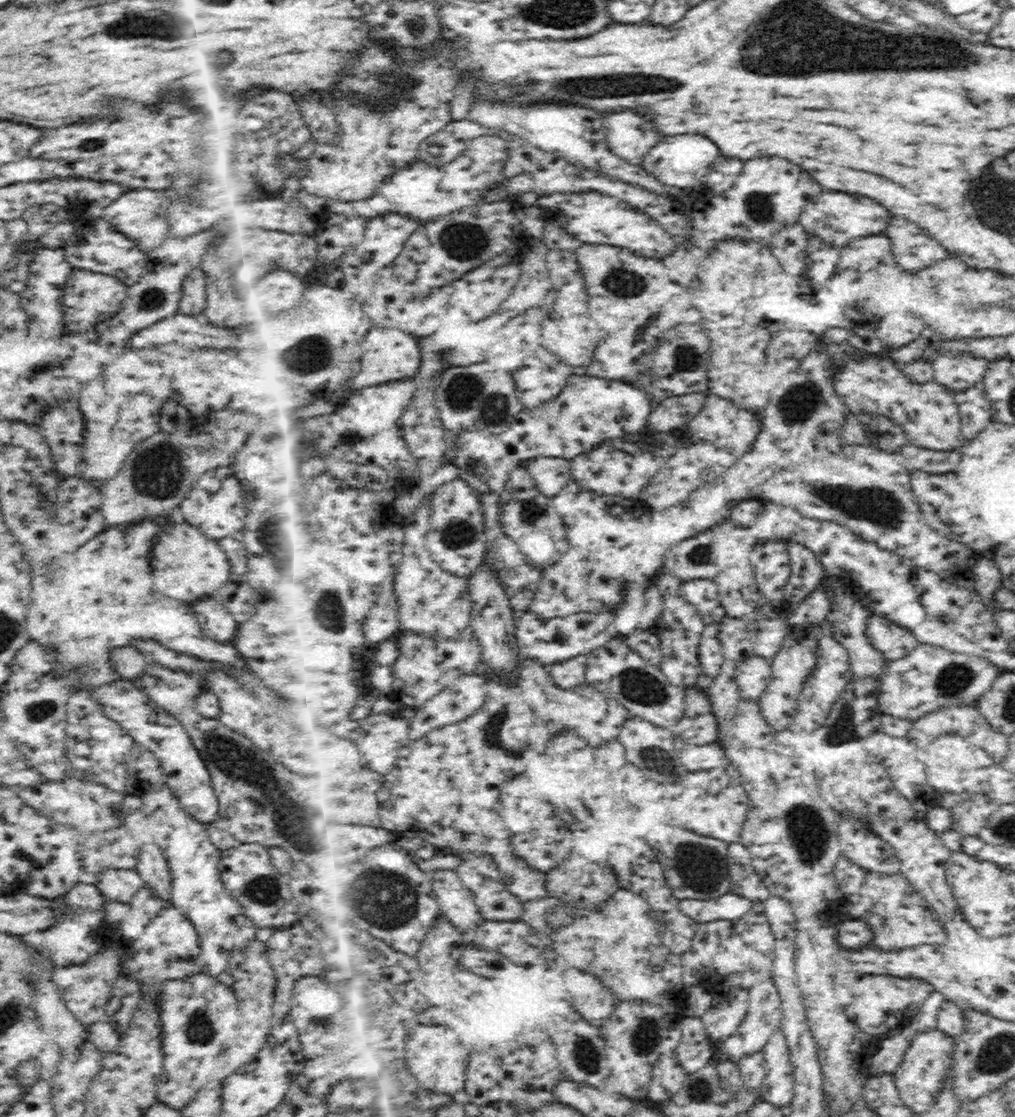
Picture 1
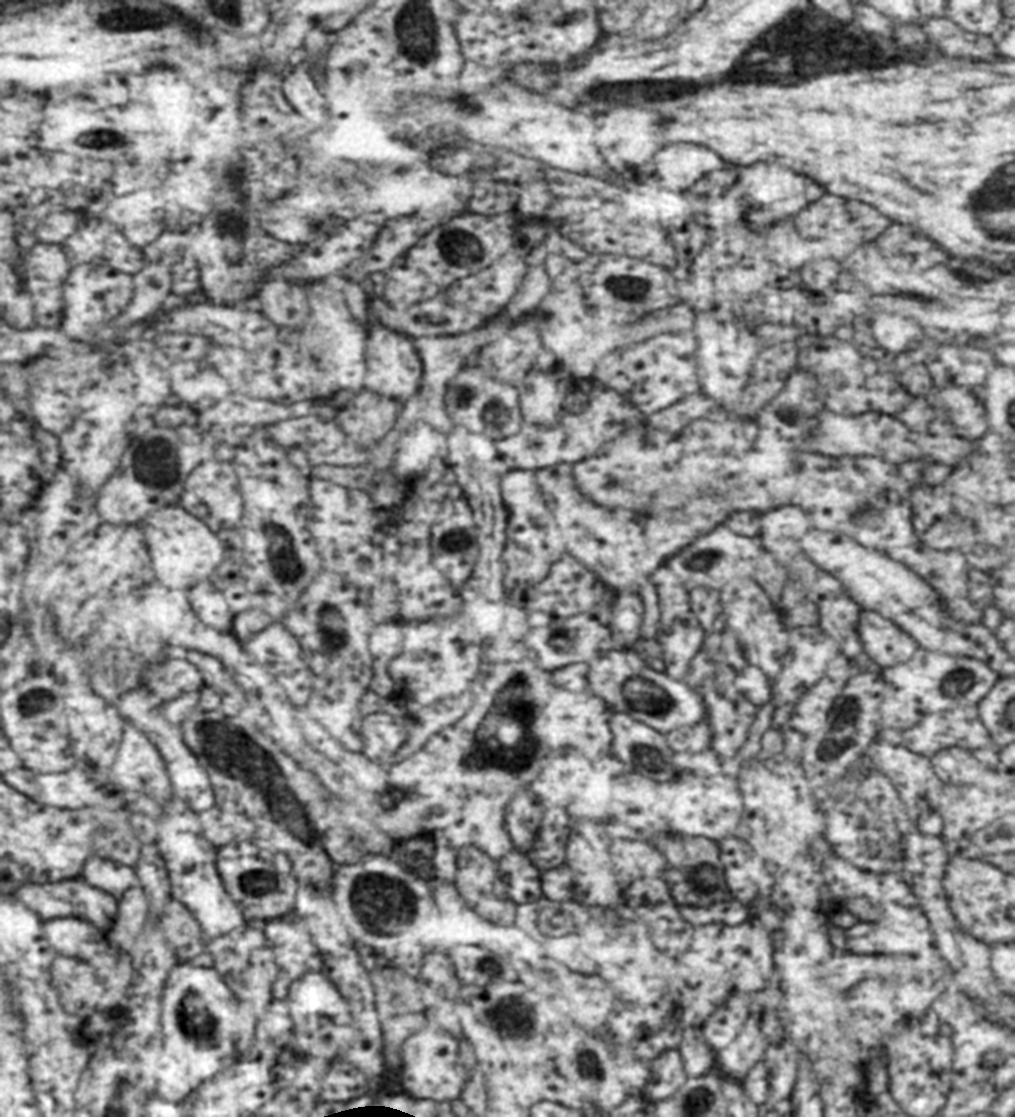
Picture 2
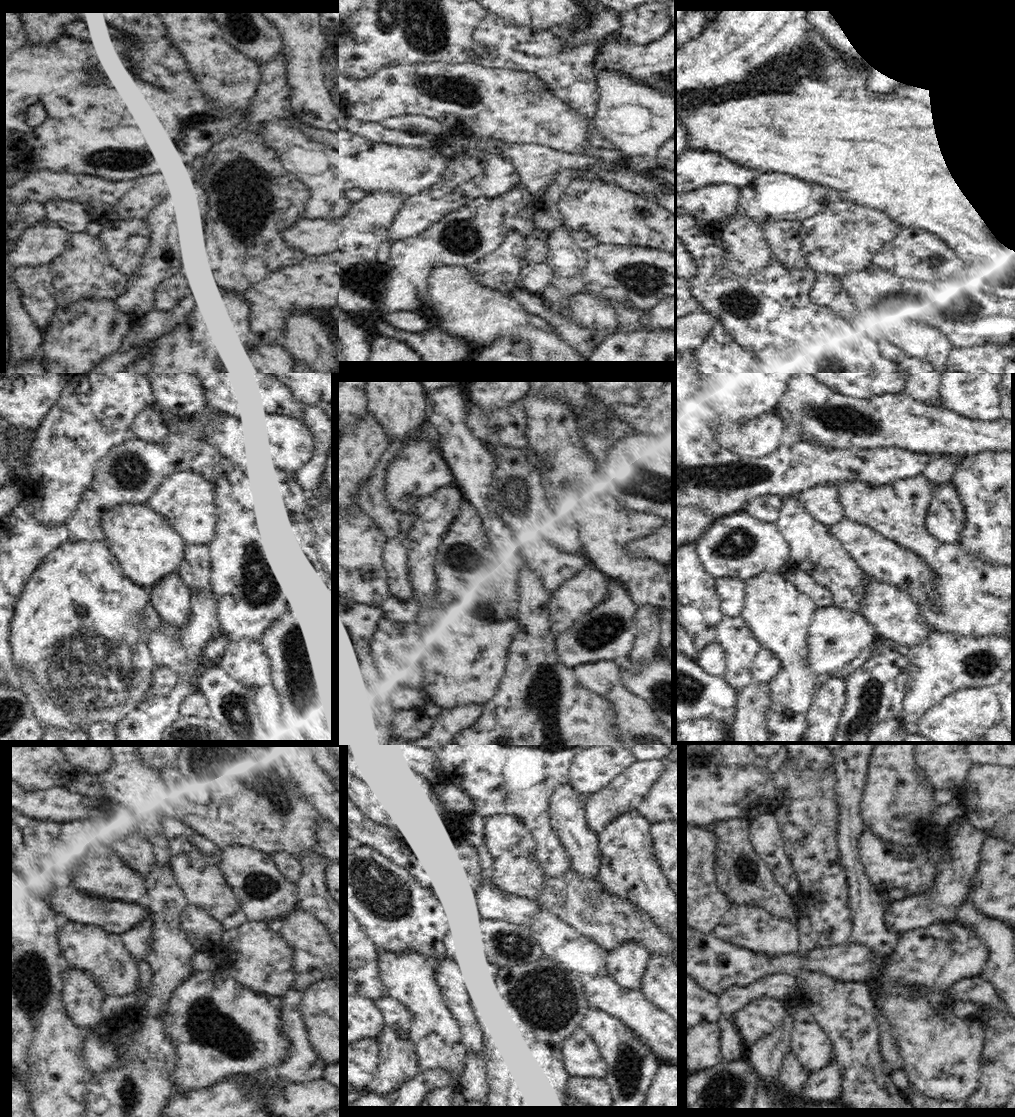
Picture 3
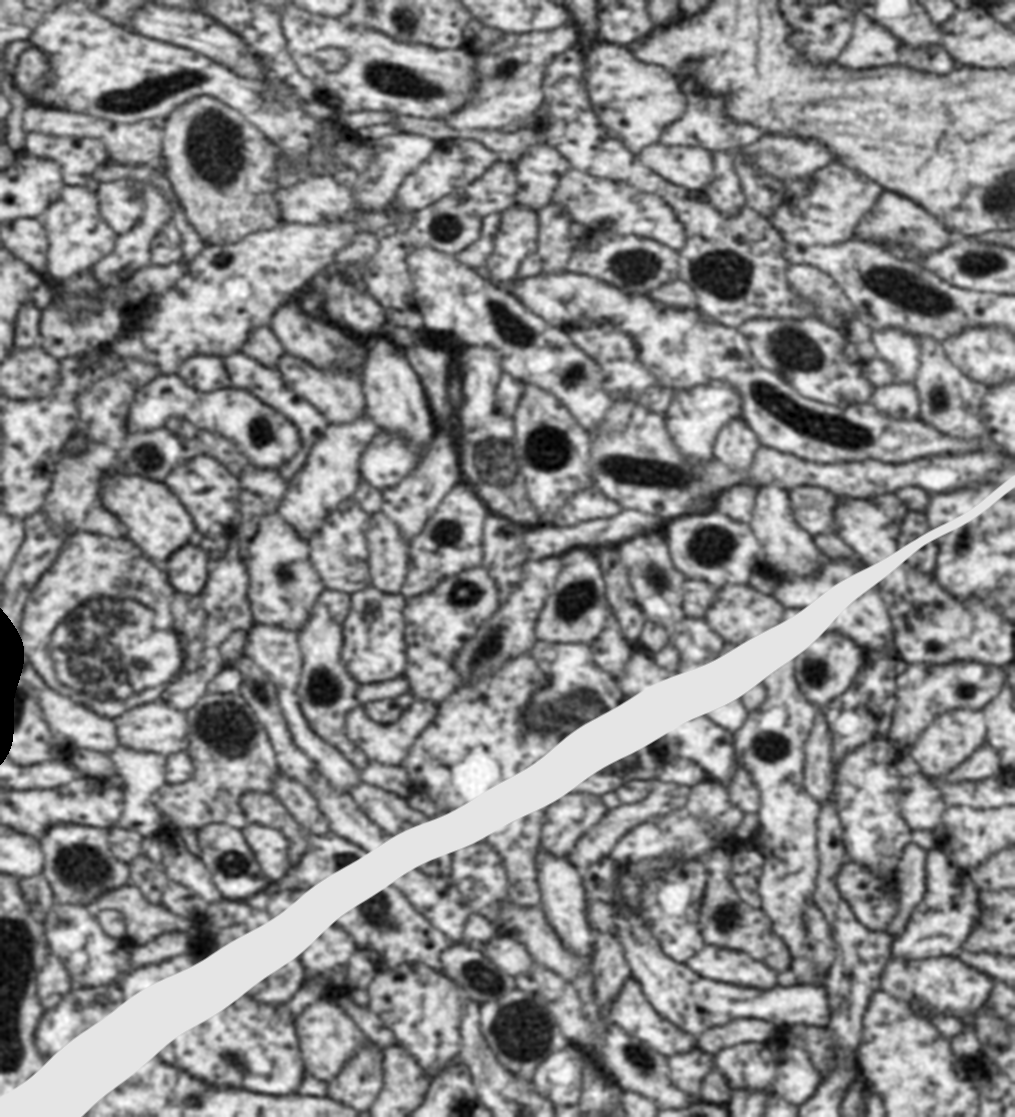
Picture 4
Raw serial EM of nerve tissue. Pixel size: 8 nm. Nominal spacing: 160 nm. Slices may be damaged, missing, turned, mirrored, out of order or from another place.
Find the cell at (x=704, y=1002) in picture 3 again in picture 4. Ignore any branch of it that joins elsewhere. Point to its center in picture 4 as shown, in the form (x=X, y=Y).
(x=633, y=1012)

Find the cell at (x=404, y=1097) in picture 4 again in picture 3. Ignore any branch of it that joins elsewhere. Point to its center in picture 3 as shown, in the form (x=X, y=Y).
(x=397, y=1064)

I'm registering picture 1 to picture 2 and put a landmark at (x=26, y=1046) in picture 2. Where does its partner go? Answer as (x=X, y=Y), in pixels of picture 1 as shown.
(x=27, y=1053)

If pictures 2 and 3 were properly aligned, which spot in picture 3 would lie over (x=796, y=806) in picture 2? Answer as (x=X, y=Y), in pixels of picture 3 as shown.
(x=829, y=785)

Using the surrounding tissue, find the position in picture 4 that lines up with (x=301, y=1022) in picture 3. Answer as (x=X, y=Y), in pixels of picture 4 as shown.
(x=299, y=1040)

